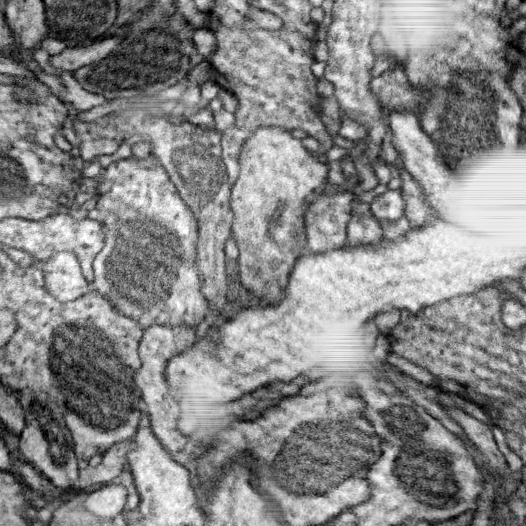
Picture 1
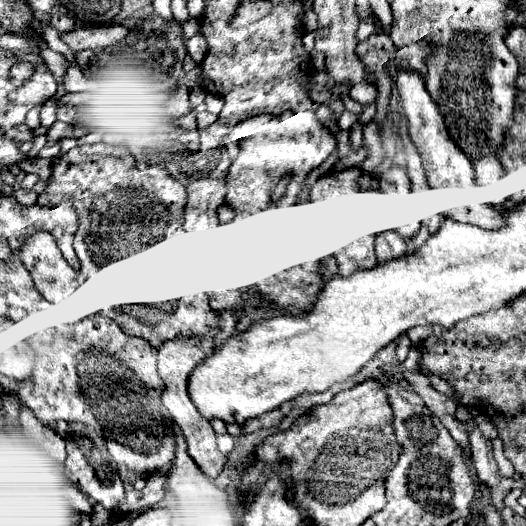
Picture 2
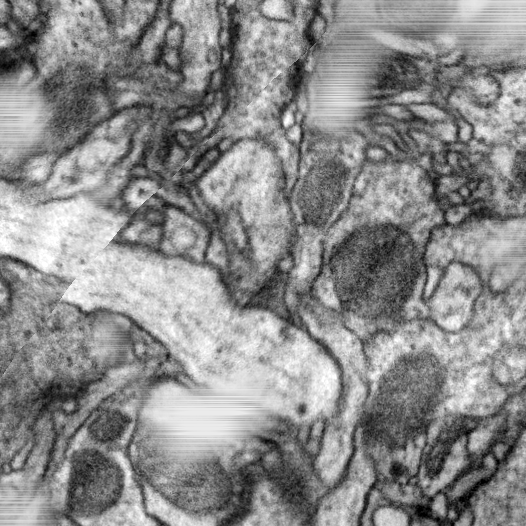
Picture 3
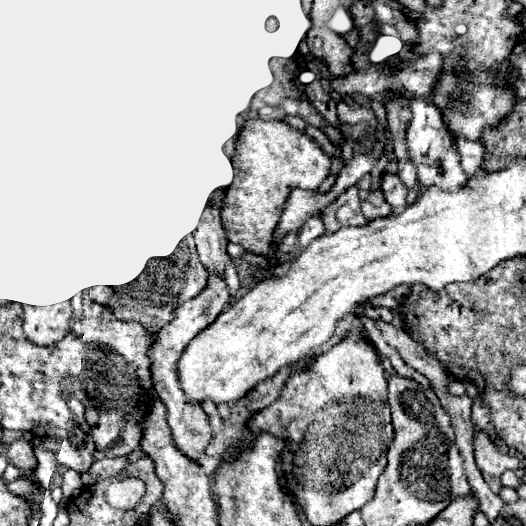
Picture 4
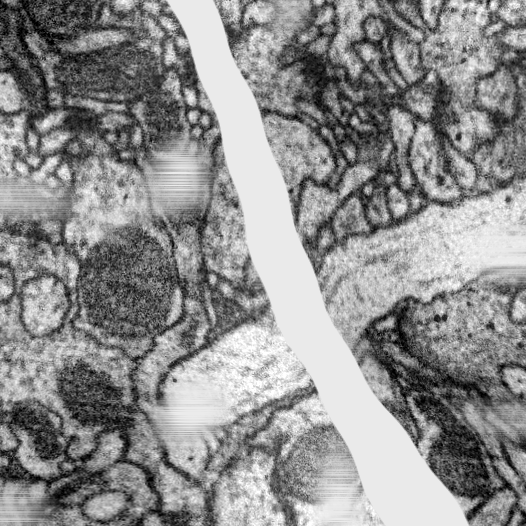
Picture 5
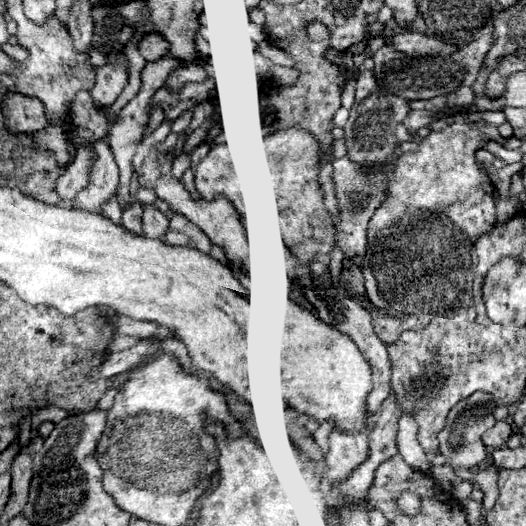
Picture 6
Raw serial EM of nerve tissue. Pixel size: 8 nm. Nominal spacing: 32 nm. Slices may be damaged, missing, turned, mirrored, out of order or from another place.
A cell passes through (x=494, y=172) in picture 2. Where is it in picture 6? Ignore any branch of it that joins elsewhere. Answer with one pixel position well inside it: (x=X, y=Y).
(x=75, y=177)

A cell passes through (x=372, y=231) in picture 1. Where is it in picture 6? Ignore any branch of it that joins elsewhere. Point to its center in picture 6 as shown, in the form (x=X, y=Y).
(x=154, y=225)

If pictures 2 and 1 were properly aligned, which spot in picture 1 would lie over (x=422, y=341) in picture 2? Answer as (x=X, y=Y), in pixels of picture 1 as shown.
(x=389, y=329)

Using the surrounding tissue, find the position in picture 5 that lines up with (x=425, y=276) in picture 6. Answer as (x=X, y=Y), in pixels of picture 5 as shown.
(x=122, y=292)

